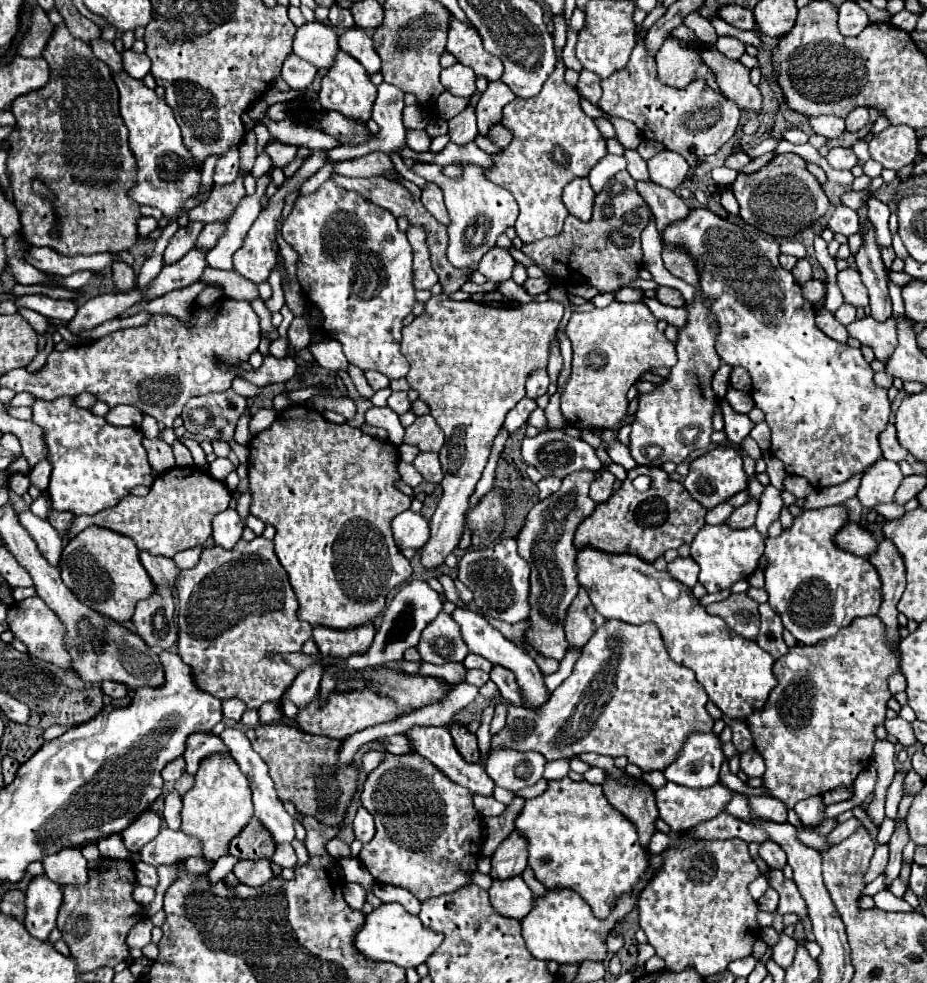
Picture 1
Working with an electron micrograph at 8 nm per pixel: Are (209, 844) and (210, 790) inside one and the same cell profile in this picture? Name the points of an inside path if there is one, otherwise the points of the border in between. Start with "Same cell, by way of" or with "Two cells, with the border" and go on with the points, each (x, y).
Same cell, by way of (210, 844)

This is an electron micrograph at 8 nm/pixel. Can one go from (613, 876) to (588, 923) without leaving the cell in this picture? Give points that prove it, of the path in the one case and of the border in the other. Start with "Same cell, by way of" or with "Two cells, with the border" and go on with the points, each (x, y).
Two cells, with the border (581, 896), (589, 904), (590, 910), (599, 919), (606, 919), (611, 914), (612, 908), (615, 906), (617, 899), (620, 899), (621, 895), (626, 894)

